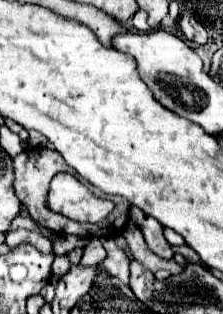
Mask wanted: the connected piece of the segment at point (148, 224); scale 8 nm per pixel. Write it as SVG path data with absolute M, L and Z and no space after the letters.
M137 206L131 208L129 218L131 218L131 222L137 222L141 226L143 238L145 238L145 242L153 254L157 254L161 258L173 258L175 252L173 252L171 244L167 242L167 238L163 236L163 226L155 218L141 214L141 210Z

